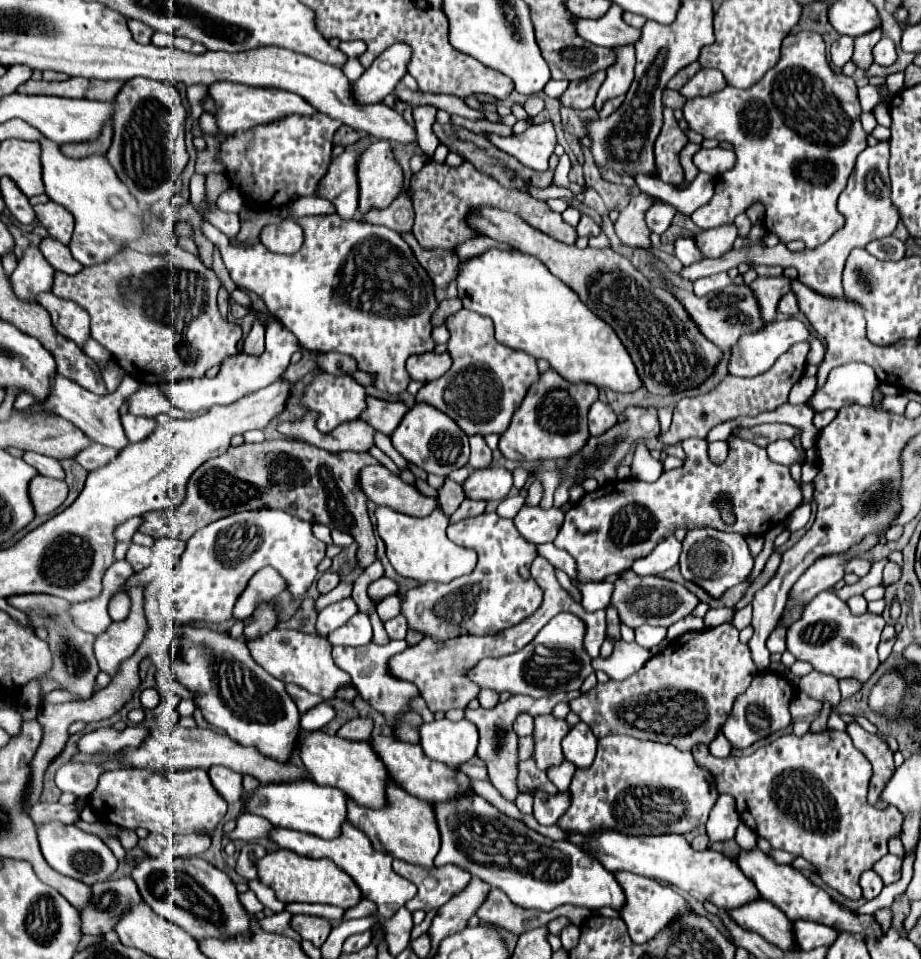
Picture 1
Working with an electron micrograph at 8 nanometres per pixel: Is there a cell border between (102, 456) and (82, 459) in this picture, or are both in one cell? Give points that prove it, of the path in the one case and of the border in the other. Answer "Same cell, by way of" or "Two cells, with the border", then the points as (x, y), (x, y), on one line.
Same cell, by way of (83, 458)

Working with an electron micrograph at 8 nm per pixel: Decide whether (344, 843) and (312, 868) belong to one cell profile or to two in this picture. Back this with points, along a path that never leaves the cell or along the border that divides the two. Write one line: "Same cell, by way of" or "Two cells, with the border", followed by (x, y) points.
Two cells, with the border (280, 849), (290, 850), (298, 853), (298, 855), (312, 859), (331, 859), (358, 884), (363, 893), (363, 899)

